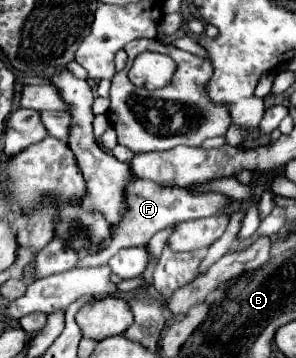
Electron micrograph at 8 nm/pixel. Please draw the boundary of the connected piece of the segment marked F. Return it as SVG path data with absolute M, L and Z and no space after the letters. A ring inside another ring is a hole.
M136 177L128 179L128 185L124 187L124 199L126 199L126 211L120 217L120 225L116 227L114 239L98 253L98 257L96 257L96 253L82 255L78 259L78 267L104 265L120 249L124 249L124 247L146 247L150 237L154 233L158 233L160 229L164 229L172 223L180 223L180 221L220 215L224 211L226 203L228 203L228 197L222 195L222 193L196 195L196 193L190 193L186 189L180 189L180 187L172 189L172 187L164 187L164 185L148 181L148 179L136 179Z

